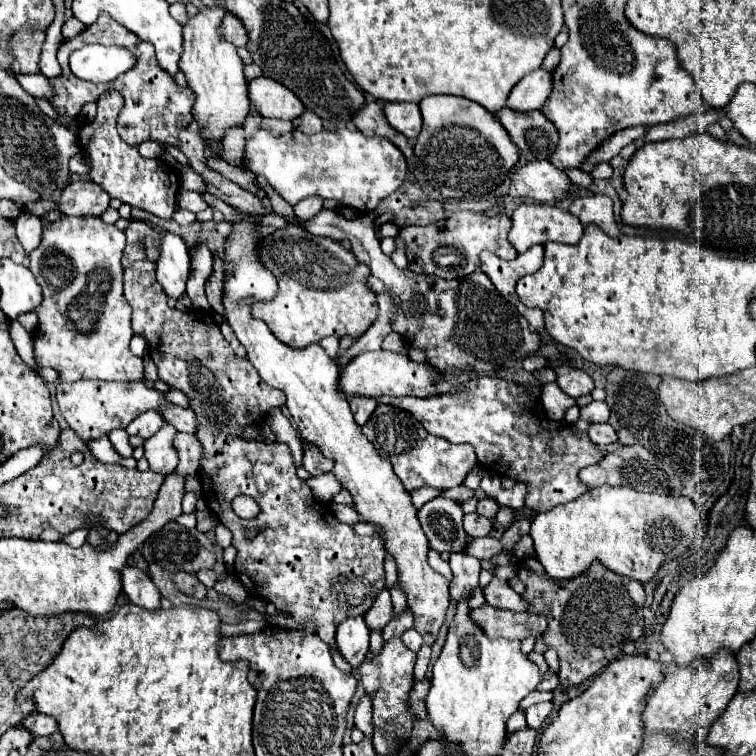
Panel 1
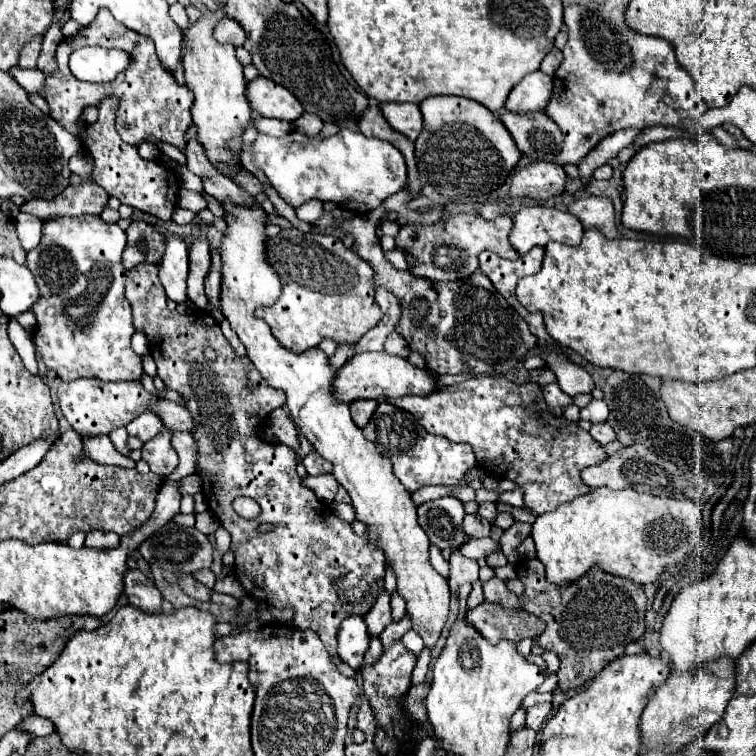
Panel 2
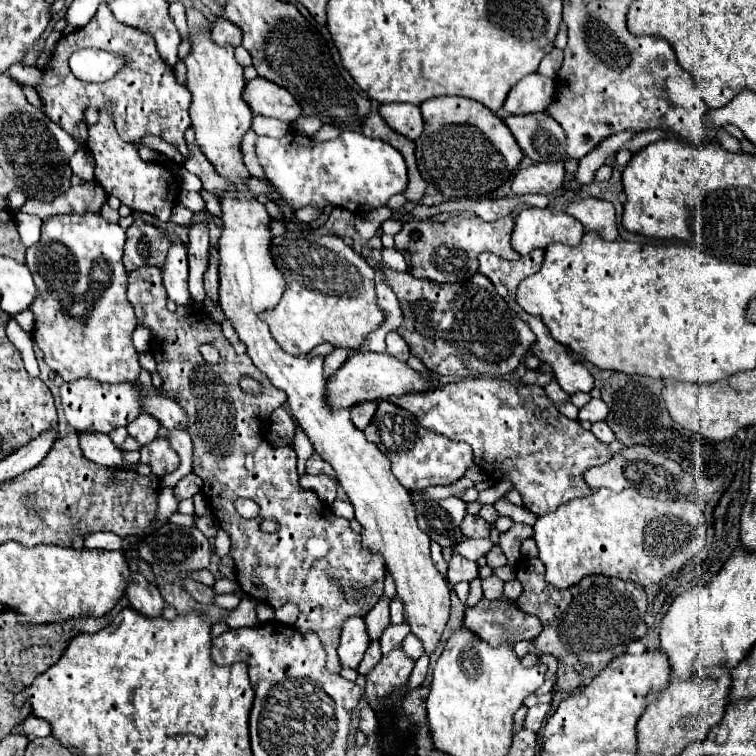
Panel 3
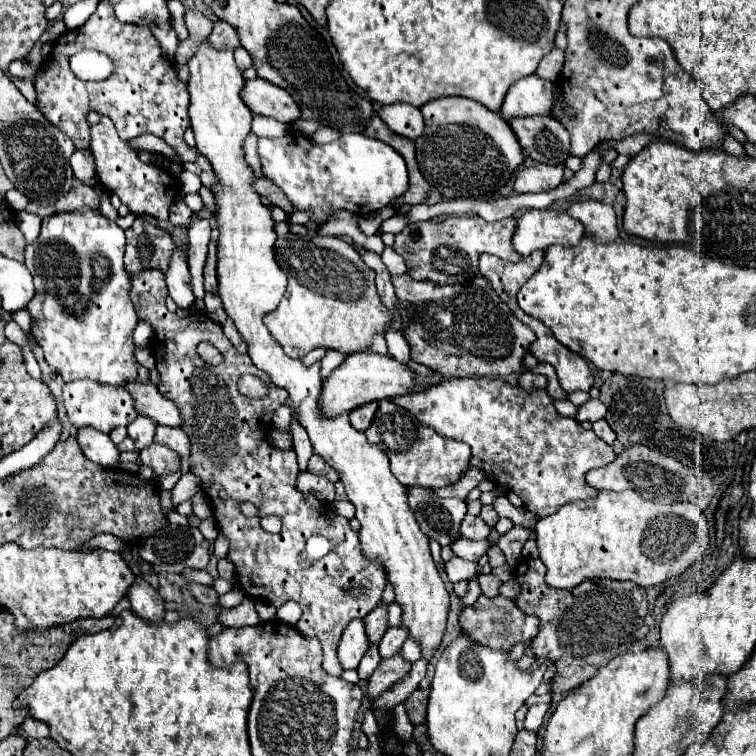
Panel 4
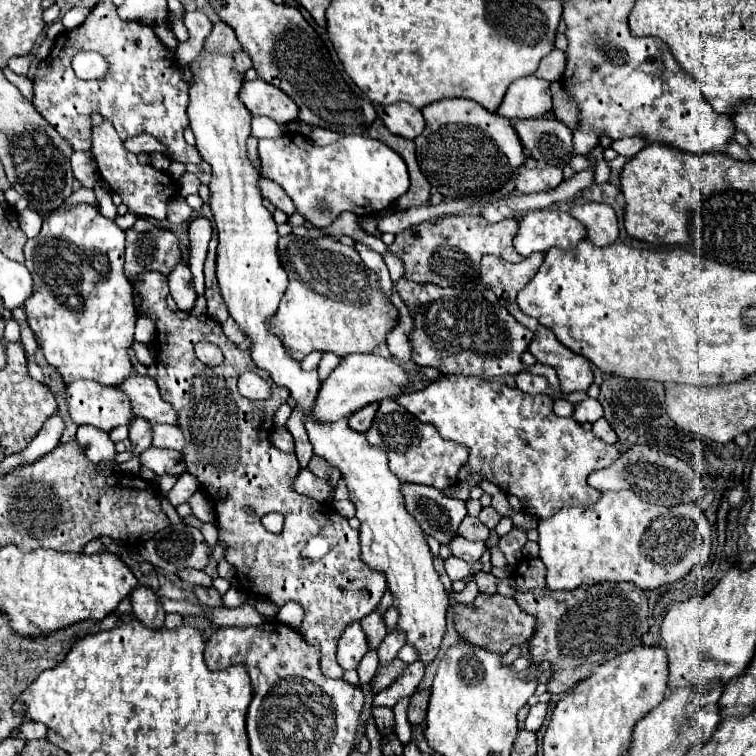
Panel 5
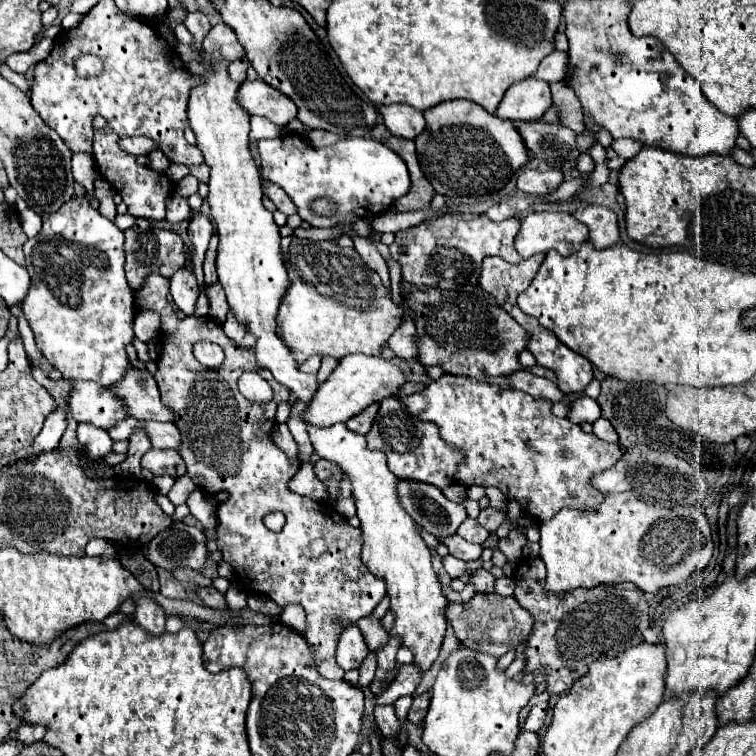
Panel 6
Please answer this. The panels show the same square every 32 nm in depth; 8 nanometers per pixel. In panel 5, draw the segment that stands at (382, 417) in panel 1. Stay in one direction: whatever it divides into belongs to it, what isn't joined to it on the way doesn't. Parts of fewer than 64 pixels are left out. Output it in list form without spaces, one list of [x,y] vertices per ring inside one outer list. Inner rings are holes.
[[[392,398],[380,402],[380,408],[374,416],[366,438],[372,446],[378,446],[386,452],[390,460],[390,470],[401,483],[415,483],[434,486],[438,490],[454,486],[458,482],[460,468],[468,462],[468,448],[450,440],[444,440],[434,426],[422,424]]]

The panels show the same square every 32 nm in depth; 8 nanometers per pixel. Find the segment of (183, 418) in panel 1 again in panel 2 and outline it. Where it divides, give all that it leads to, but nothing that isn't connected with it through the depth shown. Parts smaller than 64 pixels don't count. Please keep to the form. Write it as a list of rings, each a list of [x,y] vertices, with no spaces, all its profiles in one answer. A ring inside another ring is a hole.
[[[160,400],[160,404],[156,404],[156,408],[150,408],[150,410],[156,412],[164,420],[164,426],[168,428],[182,430],[182,432],[192,430],[192,414],[188,408],[180,404],[174,404],[170,400]]]

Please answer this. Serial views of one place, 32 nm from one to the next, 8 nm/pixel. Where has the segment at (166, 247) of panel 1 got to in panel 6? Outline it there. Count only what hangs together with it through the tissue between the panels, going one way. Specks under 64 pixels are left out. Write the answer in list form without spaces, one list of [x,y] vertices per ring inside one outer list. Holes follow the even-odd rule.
[[[178,268],[170,278],[170,294],[184,314],[194,314],[196,298],[200,292],[196,292],[196,280],[192,280],[192,272],[188,268]]]

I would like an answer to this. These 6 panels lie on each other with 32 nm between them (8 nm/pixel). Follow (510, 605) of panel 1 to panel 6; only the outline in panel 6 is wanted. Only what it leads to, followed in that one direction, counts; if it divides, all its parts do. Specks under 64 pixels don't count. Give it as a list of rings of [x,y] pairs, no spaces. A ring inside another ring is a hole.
[[[476,570],[474,574],[472,574],[472,582],[474,582],[474,586],[476,586],[476,590],[478,592],[484,592],[484,594],[490,594],[490,592],[494,592],[494,582],[496,582],[496,578],[490,574],[490,572],[486,572],[486,570]]]

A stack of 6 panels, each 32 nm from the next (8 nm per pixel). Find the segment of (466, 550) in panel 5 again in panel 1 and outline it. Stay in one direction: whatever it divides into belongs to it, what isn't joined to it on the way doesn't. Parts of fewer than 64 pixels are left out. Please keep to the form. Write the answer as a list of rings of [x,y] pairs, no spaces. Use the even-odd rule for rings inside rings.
[[[486,536],[486,538],[474,538],[472,544],[468,544],[468,552],[470,556],[478,558],[478,560],[492,560],[496,554],[504,552],[504,546],[498,538]]]

